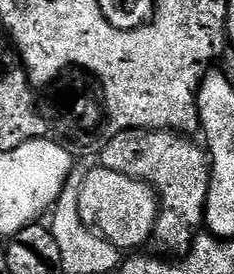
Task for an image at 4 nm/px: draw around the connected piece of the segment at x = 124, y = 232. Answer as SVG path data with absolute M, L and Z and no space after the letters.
M94 167L89 174L84 174L81 180L79 193L79 213L83 215L83 223L87 223L91 229L96 229L102 237L106 237L114 247L122 251L137 251L145 240L154 236L157 227L157 215L159 212L159 198L156 189L148 185L146 181L136 181L134 177L128 177L126 173L111 171Z

